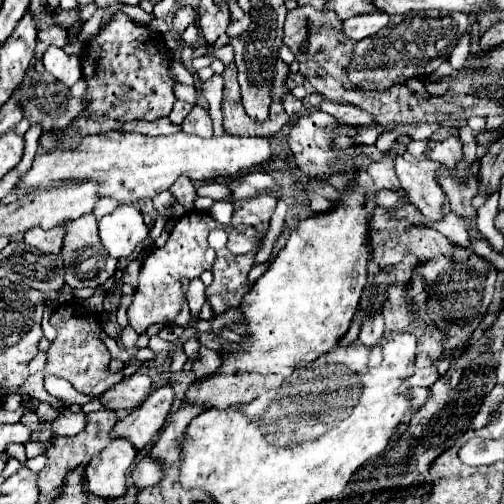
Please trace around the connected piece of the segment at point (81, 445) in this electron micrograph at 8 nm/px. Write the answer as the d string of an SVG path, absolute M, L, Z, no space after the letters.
M98 410L98 412L88 412L86 418L88 418L86 420L86 428L80 434L76 434L72 438L56 436L56 434L52 436L50 446L46 450L46 456L48 456L46 466L38 474L38 490L40 490L40 494L56 492L62 486L62 482L64 482L68 472L72 472L78 466L88 466L88 462L110 444L110 436L108 434L114 428L114 424L118 422L116 412L112 412L112 410Z

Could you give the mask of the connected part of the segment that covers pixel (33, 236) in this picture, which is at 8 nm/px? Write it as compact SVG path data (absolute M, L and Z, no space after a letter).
M56 226L50 230L42 230L42 228L32 228L24 234L24 242L32 248L36 248L38 252L46 252L46 254L58 254L62 248L62 238L64 238L64 228Z

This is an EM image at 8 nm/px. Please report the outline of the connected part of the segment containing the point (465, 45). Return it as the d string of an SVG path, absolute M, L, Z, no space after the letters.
M465 34L458 40L455 48L451 51L448 57L448 62L454 69L461 69L470 54L470 35Z

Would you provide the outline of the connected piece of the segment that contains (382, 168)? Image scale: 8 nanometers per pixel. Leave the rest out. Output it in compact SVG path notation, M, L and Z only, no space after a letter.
M396 142L396 144L392 146L392 152L390 152L382 162L376 162L376 164L372 164L372 166L366 168L370 180L374 182L376 192L380 192L380 190L394 190L394 192L398 192L398 190L400 190L400 182L396 180L396 174L394 174L394 170L392 170L392 160L394 160L396 156L404 154L404 152L406 152L404 144Z

